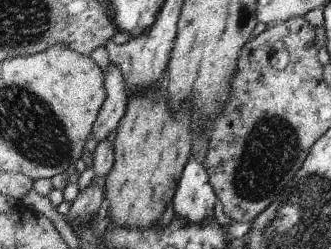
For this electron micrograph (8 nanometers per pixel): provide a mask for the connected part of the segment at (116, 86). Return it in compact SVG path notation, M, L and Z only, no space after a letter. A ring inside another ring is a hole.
M112 63L112 66L106 68L104 74L106 75L107 100L102 106L99 120L95 124L95 130L92 134L94 142L106 140L110 132L117 130L120 120L126 114L130 97L126 80L124 80L124 76L122 76L118 66Z

